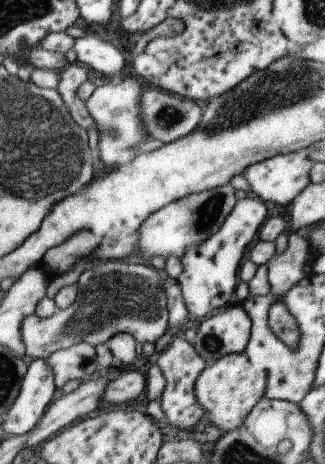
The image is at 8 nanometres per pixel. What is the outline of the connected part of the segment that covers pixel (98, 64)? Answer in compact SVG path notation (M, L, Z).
M86 33L84 37L75 39L73 49L76 52L76 61L106 76L112 77L124 67L124 57L120 55L118 47L110 45L110 41L96 33Z

